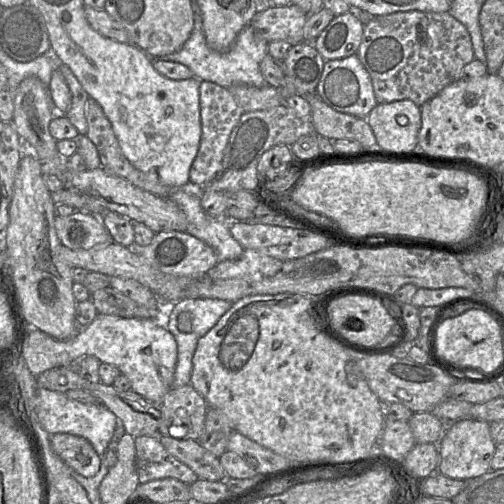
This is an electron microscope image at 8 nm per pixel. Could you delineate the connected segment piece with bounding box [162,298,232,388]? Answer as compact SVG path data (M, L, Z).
M183 298L173 303L163 314L163 324L177 342L177 364L173 388L187 385L191 380L192 359L198 340L204 336L230 309L232 302L212 298Z

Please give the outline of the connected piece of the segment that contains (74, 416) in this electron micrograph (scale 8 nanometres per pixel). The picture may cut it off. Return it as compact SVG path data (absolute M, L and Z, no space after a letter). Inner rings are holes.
M37 384L35 413L42 428L50 435L68 433L88 440L101 459L115 435L119 419L101 402L84 404L69 399L64 392L50 391Z

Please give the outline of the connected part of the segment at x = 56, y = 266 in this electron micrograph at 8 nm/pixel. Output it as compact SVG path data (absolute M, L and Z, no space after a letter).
M26 152L15 177L9 206L9 224L4 231L6 258L15 283L14 296L26 328L37 328L56 340L67 340L77 331L72 267L60 260L62 245L55 230L55 203L45 183L39 159Z

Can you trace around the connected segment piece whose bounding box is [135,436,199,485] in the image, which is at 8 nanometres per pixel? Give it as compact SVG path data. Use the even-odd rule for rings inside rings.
M136 437L135 449L140 484L163 478L175 478L191 485L199 478L190 467L171 455L155 437Z

